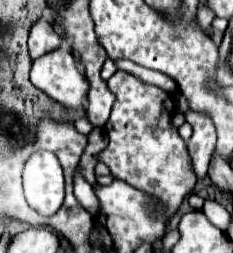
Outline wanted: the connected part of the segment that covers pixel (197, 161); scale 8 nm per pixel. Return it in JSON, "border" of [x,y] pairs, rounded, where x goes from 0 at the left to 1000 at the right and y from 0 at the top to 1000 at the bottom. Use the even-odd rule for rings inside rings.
{"border":[[[798,435],[790,458],[798,458],[798,482],[815,482],[833,506],[833,530],[798,561],[807,609],[824,625],[824,664],[833,664],[841,704],[876,711],[893,688],[901,617],[927,577],[927,514],[918,514],[910,482],[893,482],[893,466],[876,466],[876,451],[841,451],[824,435]]]}

